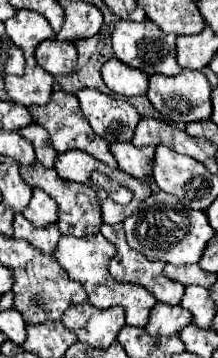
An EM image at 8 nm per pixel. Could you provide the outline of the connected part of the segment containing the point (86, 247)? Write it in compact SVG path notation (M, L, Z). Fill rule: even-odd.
M95 234L95 236L85 236L85 238L75 238L75 236L61 236L57 250L55 250L55 258L59 260L59 264L67 270L69 278L73 278L75 282L81 282L81 286L87 290L87 298L93 306L97 308L111 308L111 306L123 306L125 314L127 314L127 324L129 326L139 326L143 328L149 320L149 312L155 306L155 298L149 290L145 290L143 286L133 286L133 284L119 284L111 278L109 274L109 260L113 258L113 254L117 254L117 248L103 236L103 234Z

